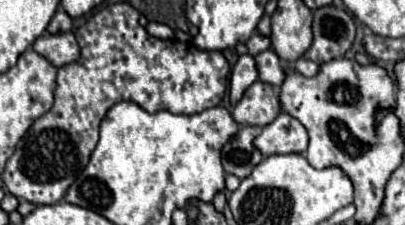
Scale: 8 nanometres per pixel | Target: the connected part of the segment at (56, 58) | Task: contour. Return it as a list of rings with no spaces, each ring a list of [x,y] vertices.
[[[72,32],[66,34],[42,34],[34,42],[34,50],[44,56],[54,66],[66,66],[70,62],[76,62],[80,58],[80,48],[76,44],[76,38]]]

